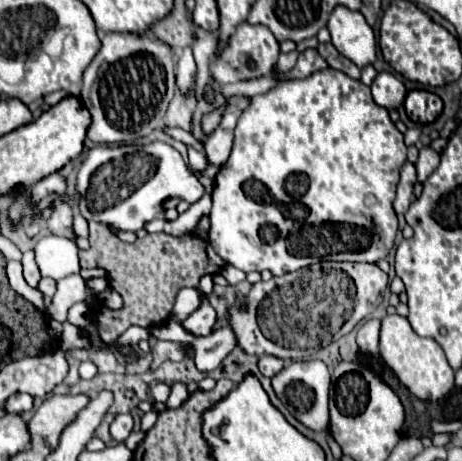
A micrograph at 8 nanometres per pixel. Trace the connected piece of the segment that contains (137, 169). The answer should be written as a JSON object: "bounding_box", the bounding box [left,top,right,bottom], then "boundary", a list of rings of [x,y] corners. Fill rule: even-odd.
{"bounding_box":[79,142,203,232],"boundary":[[[151,142],[147,146],[115,146],[115,148],[95,146],[89,150],[89,154],[87,154],[87,158],[79,170],[81,170],[79,180],[81,178],[87,180],[87,188],[81,190],[81,194],[83,194],[83,204],[81,204],[83,216],[87,220],[97,220],[97,222],[103,222],[103,224],[119,228],[119,230],[129,230],[129,232],[141,230],[145,222],[159,216],[159,212],[163,210],[163,204],[171,196],[181,198],[189,204],[197,202],[203,196],[201,182],[187,168],[181,154],[173,146],[169,146],[167,142]]]}

